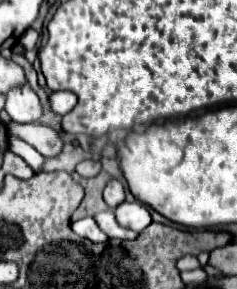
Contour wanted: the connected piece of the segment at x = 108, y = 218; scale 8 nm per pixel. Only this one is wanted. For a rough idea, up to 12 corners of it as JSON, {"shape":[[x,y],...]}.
{"shape":[[108,208],[94,216],[108,238],[134,240],[138,234],[122,228]]}

